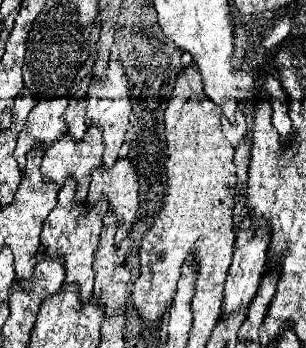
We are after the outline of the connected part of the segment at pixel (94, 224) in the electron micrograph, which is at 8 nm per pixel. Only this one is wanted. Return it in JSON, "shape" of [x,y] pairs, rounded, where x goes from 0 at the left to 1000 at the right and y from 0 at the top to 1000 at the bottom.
{"shape":[[[216,520],[196,549],[190,549],[190,589],[170,601],[170,618],[150,624],[137,675],[131,675],[131,704],[163,744],[209,744],[216,767],[216,802],[209,813],[222,819],[255,819],[261,830],[261,859],[268,871],[288,871],[301,859],[301,830],[307,830],[307,779],[301,779],[301,750],[307,750],[307,721],[320,710],[320,681],[333,664],[333,624],[353,606],[353,583],[333,578],[314,589],[294,612],[281,589],[248,589],[242,578],[242,520]]]}

